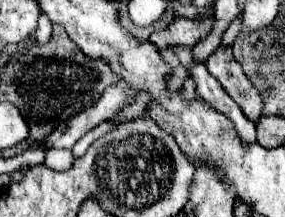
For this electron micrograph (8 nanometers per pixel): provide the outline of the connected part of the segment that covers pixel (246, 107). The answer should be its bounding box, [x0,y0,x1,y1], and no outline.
[206,47,264,123]

